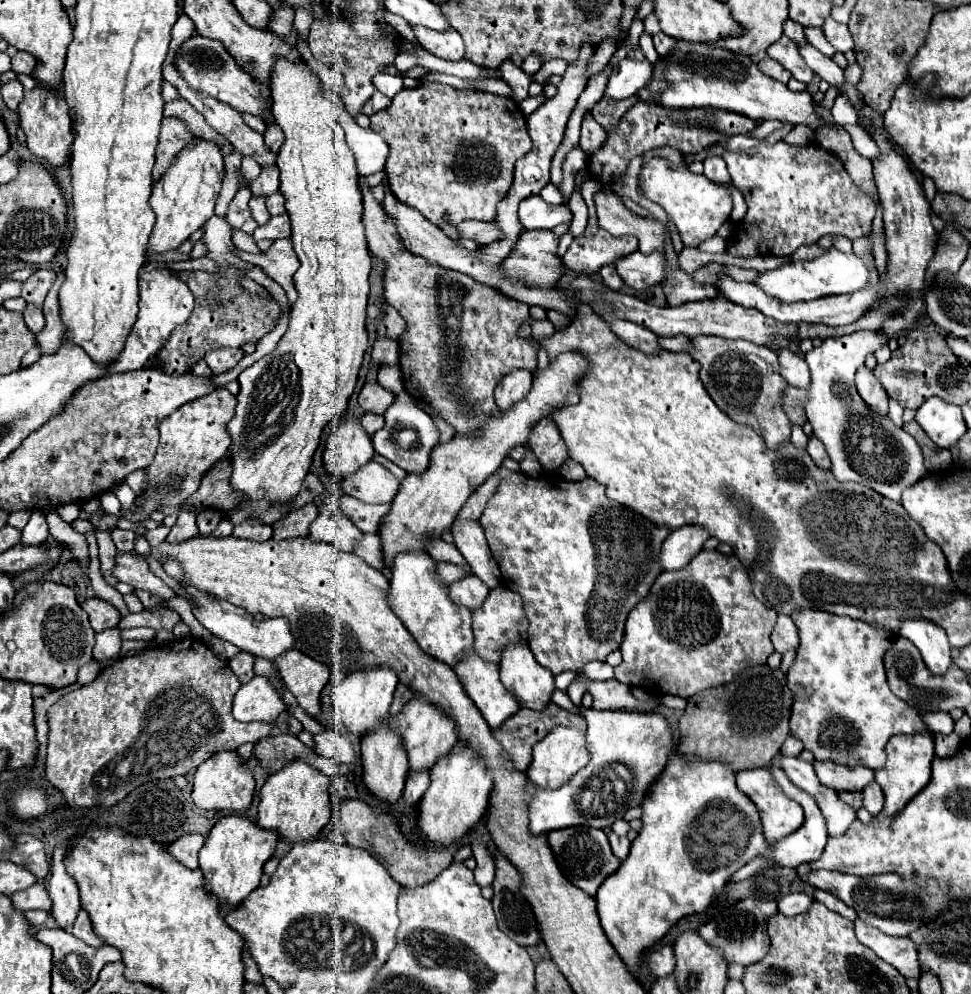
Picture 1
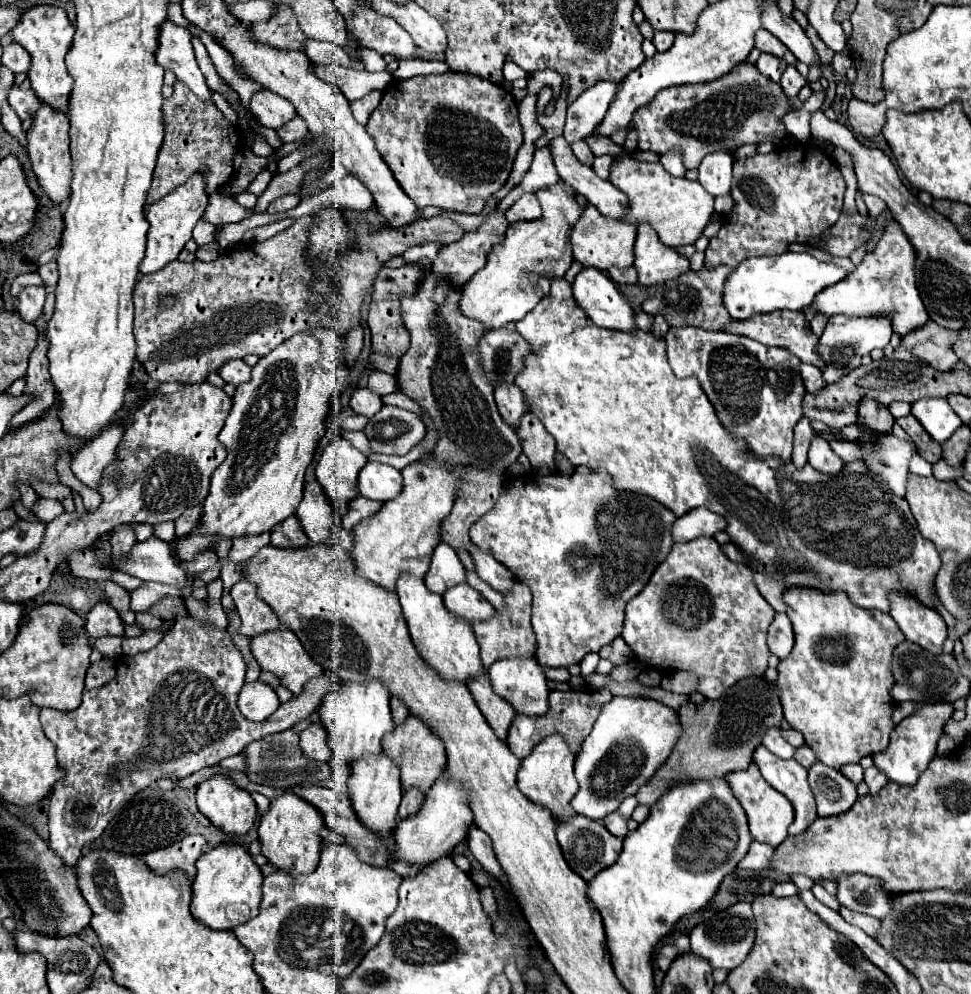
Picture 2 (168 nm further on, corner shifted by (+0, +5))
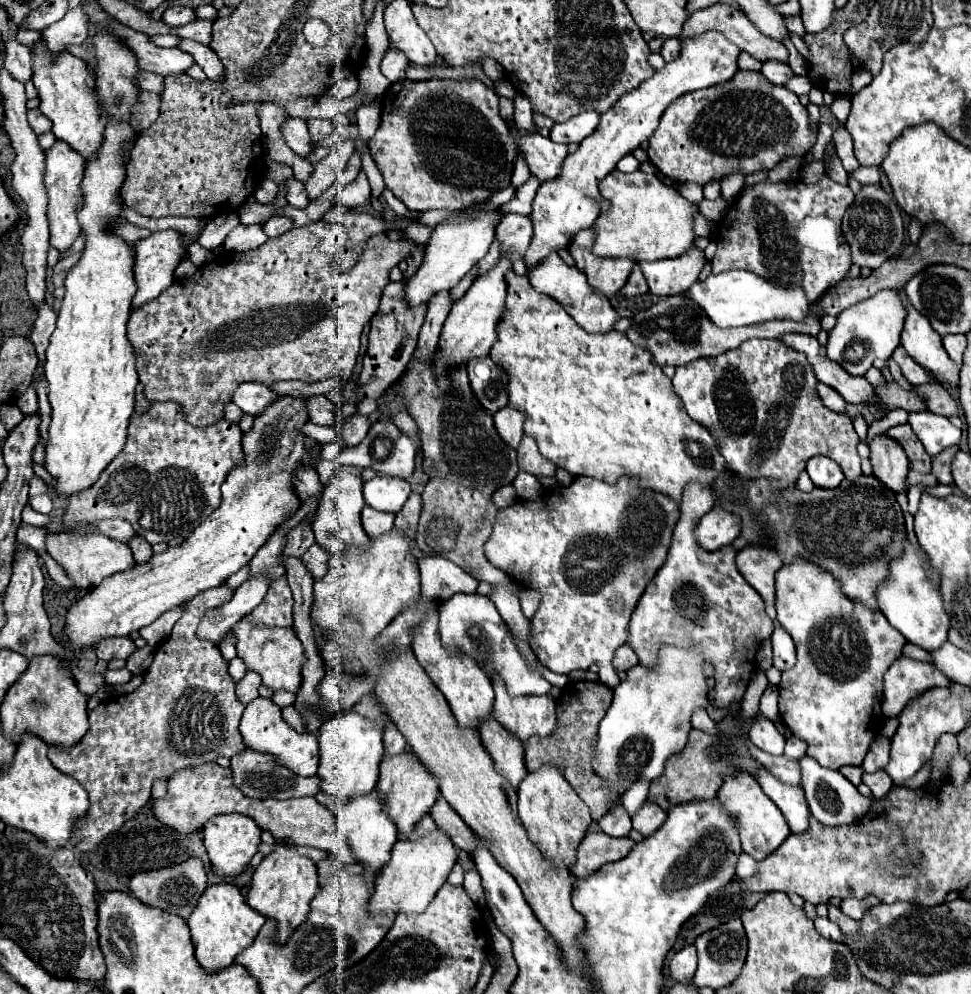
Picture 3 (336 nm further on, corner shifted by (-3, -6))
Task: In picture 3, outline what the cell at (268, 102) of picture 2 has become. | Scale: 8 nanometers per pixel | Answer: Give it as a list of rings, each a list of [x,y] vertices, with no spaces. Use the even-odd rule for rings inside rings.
[[[290,117],[290,119],[286,119],[286,121],[280,125],[280,131],[282,131],[282,137],[284,137],[286,145],[288,145],[294,153],[298,153],[300,157],[306,157],[306,155],[312,151],[314,143],[310,141],[308,129],[306,129],[306,121]]]

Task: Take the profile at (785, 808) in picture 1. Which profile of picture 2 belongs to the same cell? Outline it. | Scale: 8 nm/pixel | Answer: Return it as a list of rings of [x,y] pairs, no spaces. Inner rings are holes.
[[[751,764],[749,770],[743,770],[743,772],[729,772],[725,776],[725,780],[727,780],[729,788],[733,790],[733,796],[739,800],[739,804],[743,806],[743,810],[747,814],[749,832],[751,832],[753,840],[777,848],[787,838],[787,828],[793,822],[793,818],[795,818],[791,802],[781,792],[777,792],[775,788],[771,788],[763,780],[757,764]]]

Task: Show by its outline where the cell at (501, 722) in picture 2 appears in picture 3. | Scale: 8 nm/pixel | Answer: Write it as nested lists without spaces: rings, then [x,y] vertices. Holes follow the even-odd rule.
[[[492,715],[480,721],[478,727],[480,739],[486,745],[490,757],[494,759],[494,765],[500,775],[508,777],[514,787],[524,779],[528,773],[524,767],[524,747],[518,737],[514,737],[510,731],[506,731]]]

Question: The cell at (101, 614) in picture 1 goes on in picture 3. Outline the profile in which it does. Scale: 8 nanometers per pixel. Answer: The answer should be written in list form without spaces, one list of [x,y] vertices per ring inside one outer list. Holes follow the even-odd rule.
[[[106,637],[100,643],[96,643],[94,649],[98,659],[110,661],[110,659],[128,659],[136,647],[130,637]]]

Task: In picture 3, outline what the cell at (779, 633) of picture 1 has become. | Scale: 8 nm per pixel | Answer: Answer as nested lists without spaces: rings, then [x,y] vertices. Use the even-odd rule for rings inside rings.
[[[778,627],[772,633],[772,647],[774,647],[774,667],[776,669],[784,671],[796,663],[796,647],[784,627]]]

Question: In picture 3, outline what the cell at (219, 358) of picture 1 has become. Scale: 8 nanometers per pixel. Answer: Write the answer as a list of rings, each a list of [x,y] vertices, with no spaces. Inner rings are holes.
[[[246,381],[240,383],[240,387],[234,393],[234,403],[250,415],[258,415],[260,411],[264,411],[264,407],[268,407],[268,403],[276,397],[274,391],[270,391],[266,385],[256,383],[256,381]]]

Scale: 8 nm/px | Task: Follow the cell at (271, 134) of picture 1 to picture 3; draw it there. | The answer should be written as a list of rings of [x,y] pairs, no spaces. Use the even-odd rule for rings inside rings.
[[[310,119],[307,121],[307,125],[311,139],[314,143],[326,139],[326,137],[334,131],[332,121],[328,121],[328,119]]]

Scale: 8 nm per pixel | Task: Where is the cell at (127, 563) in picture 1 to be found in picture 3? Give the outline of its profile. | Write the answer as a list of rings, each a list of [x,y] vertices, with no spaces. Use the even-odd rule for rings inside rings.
[[[104,519],[98,523],[98,531],[120,543],[130,543],[132,537],[136,537],[132,525],[124,519]]]

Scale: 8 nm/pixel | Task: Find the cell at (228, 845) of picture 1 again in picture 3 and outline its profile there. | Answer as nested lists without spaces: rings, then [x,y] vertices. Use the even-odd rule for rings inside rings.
[[[230,883],[208,885],[188,919],[196,959],[208,971],[228,967],[230,963],[234,963],[234,957],[254,941],[264,921],[266,919],[246,903],[246,895],[240,887]]]

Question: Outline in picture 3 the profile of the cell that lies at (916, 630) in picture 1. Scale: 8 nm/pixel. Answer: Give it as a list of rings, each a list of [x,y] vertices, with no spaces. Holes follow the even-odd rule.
[[[908,541],[904,545],[904,555],[890,563],[890,579],[878,587],[876,597],[888,623],[898,629],[908,643],[914,643],[926,651],[936,651],[948,641],[950,619],[944,613],[938,585],[926,577],[926,563]]]

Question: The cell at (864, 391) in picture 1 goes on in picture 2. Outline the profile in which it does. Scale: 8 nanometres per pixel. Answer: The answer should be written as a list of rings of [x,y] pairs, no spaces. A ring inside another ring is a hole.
[[[863,400],[859,404],[859,420],[865,428],[865,436],[871,436],[871,432],[891,432],[895,418],[891,416],[889,408],[883,404],[877,404],[873,400]]]

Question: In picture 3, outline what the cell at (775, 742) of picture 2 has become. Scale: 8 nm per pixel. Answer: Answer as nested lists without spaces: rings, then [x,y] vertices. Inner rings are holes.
[[[758,717],[756,723],[752,725],[750,729],[750,741],[760,747],[762,751],[770,753],[770,755],[784,755],[784,745],[786,745],[786,739],[776,731],[774,723],[764,719],[764,717]]]

